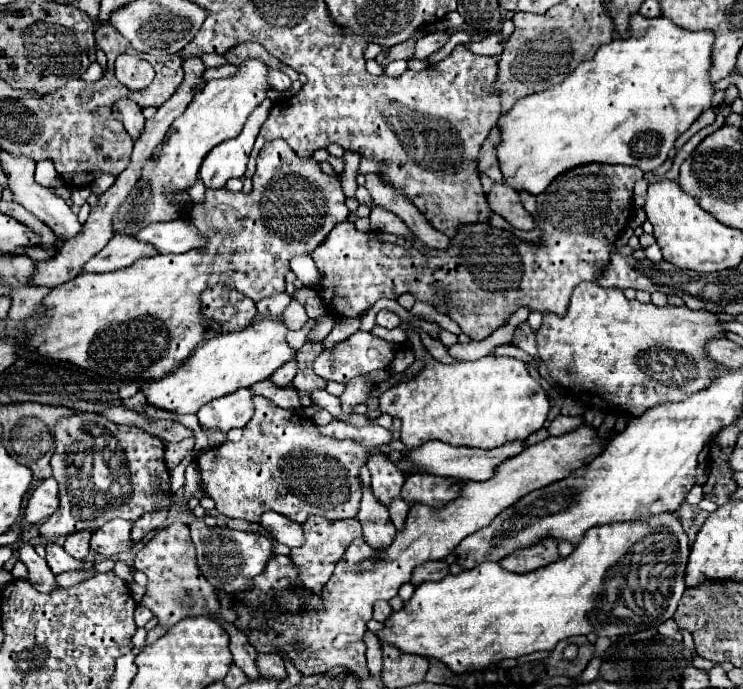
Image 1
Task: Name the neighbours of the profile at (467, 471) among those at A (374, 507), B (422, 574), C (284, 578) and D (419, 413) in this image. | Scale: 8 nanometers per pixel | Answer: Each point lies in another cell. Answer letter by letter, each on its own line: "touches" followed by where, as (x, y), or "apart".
A: apart
B: apart
C: touches (496, 468)
D: touches (463, 446)

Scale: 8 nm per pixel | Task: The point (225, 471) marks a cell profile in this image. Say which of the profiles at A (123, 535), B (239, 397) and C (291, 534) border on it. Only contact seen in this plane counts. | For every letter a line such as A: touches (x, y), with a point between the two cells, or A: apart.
A: apart
B: touches (252, 411)
C: touches (279, 514)

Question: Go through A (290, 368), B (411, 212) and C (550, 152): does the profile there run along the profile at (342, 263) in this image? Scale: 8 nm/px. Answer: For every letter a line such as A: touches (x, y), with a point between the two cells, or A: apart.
A: apart
B: touches (441, 249)
C: touches (588, 164)

